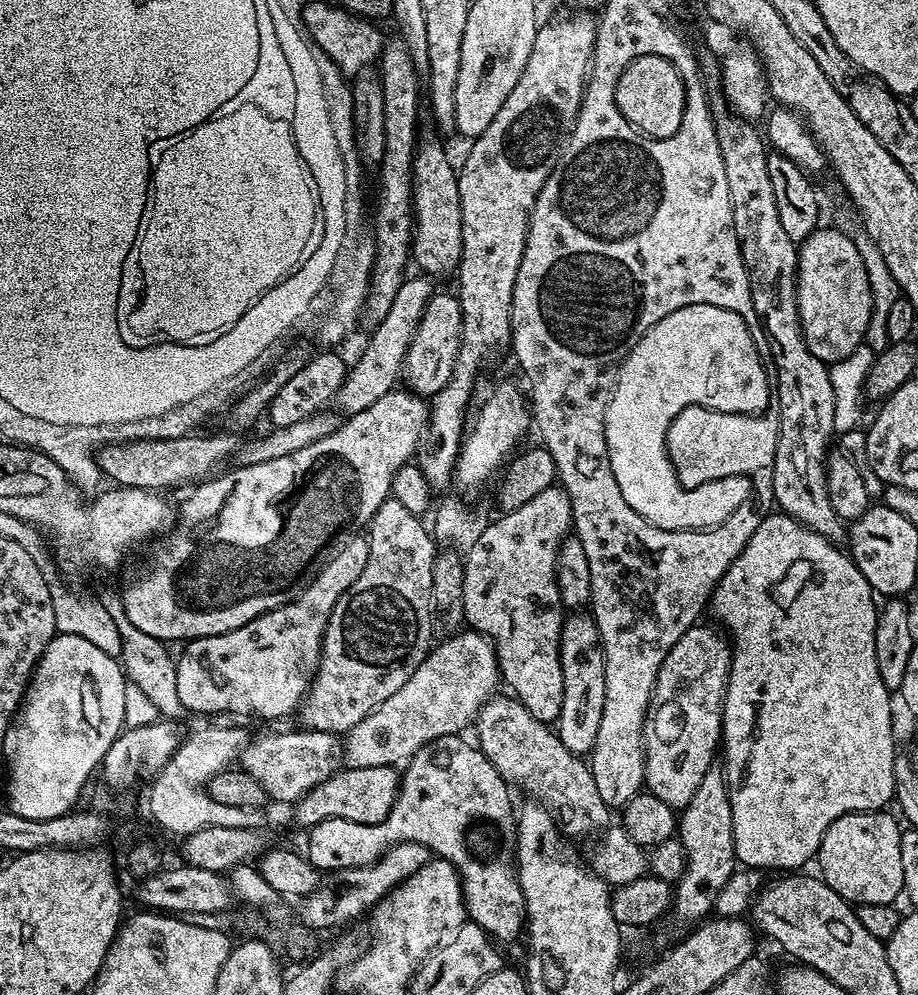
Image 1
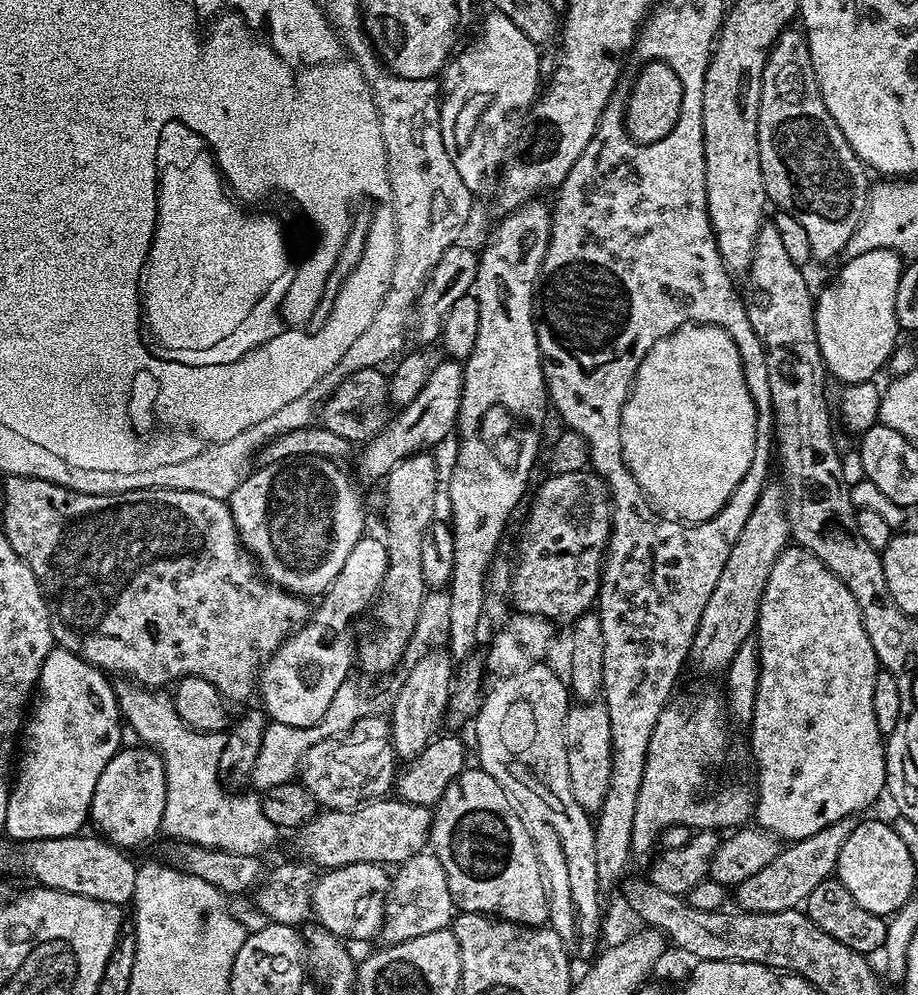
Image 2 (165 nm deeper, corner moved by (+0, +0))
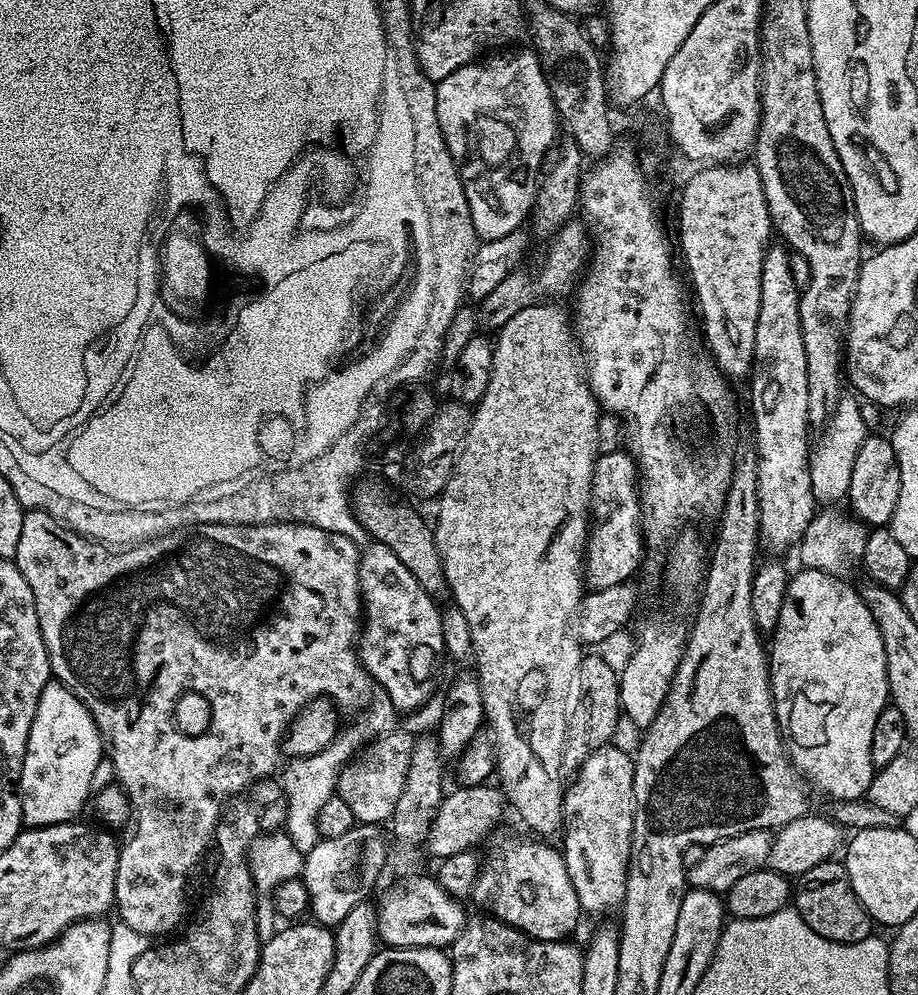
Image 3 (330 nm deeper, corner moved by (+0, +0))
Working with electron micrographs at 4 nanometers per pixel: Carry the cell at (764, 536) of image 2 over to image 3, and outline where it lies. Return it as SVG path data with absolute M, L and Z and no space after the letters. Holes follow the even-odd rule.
M776 242L769 247L764 254L762 262L762 306L758 310L758 334L754 334L754 358L752 359L752 375L750 385L752 384L752 432L756 435L754 447L756 449L756 461L758 462L758 518L760 519L759 543L764 544L772 552L784 552L788 547L799 545L802 534L806 526L810 526L814 513L818 505L811 493L809 453L810 440L808 442L808 403L810 402L810 386L808 385L808 375L806 374L806 346L802 346L802 330L800 329L800 293L794 284L794 277L790 270L790 252L783 243Z

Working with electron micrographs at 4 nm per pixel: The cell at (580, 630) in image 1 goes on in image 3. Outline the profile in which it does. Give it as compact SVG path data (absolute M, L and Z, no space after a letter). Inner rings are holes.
M615 743L604 745L604 747L594 750L594 754L590 754L580 767L575 769L576 776L564 789L564 823L562 825L562 837L564 836L564 844L562 843L562 855L566 862L566 870L570 874L570 882L574 886L574 894L578 894L578 902L580 903L581 913L592 916L604 916L607 912L615 913L617 909L624 903L624 895L626 894L626 878L628 877L628 859L630 858L630 846L632 845L632 811L634 810L634 760L631 755L628 756L622 749L616 748Z

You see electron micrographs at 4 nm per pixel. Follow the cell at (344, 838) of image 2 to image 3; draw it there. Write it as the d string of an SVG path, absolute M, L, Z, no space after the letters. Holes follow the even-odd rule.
M491 783L479 784L478 786L456 786L456 789L449 791L444 801L438 806L434 814L434 822L428 831L426 849L435 858L462 854L475 849L479 840L488 836L488 831L499 822L506 812L506 797L499 787Z

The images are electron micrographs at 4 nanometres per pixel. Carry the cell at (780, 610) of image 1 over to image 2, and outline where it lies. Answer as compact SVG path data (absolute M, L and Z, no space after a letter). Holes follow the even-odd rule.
M799 546L785 548L783 554L774 562L774 570L770 570L770 578L766 582L766 590L762 594L754 635L760 651L760 673L750 725L750 732L752 732L750 751L756 771L754 776L756 781L754 820L759 827L780 837L781 841L793 842L817 834L823 827L830 826L840 818L862 813L861 811L867 804L874 803L885 791L885 741L878 730L878 722L874 722L874 682L878 671L878 661L874 654L874 646L870 646L866 626L862 626L862 614L858 610L858 602L854 602L854 594L850 594L850 590L846 590L844 583L815 554Z

